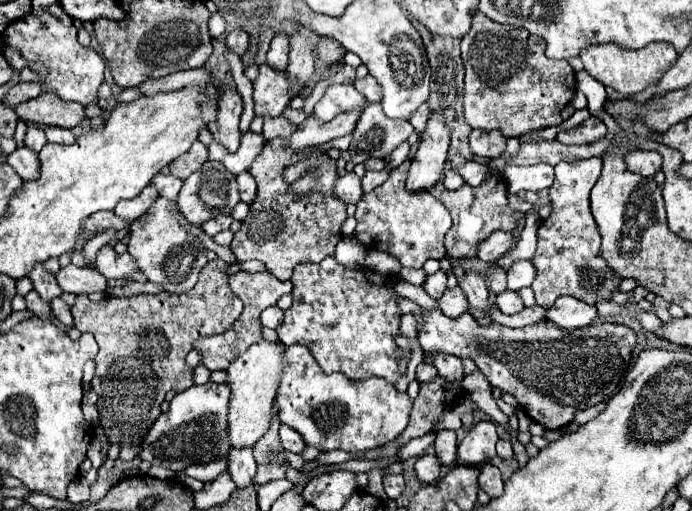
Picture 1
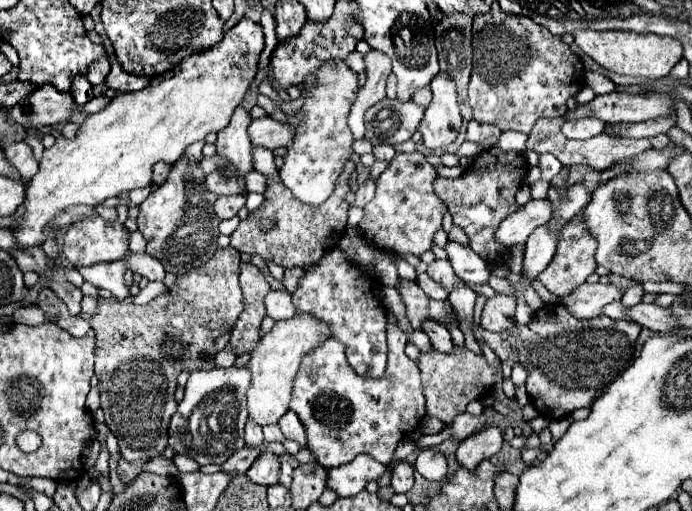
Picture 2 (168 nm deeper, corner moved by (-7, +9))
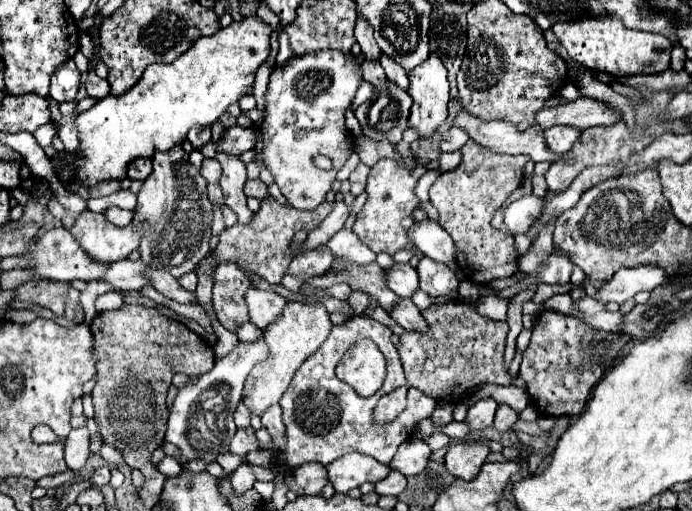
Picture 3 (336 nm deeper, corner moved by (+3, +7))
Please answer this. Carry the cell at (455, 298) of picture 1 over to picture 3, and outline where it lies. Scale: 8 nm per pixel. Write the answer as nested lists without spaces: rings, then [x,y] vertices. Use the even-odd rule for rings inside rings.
[[[394,263],[386,271],[386,285],[398,297],[412,297],[412,293],[418,289],[418,273],[410,263]]]

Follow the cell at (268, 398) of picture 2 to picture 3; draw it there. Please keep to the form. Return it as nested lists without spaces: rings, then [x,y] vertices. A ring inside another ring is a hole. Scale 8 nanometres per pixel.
[[[296,301],[286,303],[286,309],[280,313],[278,321],[270,323],[264,329],[264,341],[270,349],[270,355],[264,363],[254,365],[254,369],[250,371],[250,375],[244,383],[244,393],[242,393],[244,405],[256,415],[260,415],[268,407],[276,405],[280,401],[282,393],[288,389],[288,385],[290,385],[294,373],[298,371],[298,367],[314,351],[318,351],[318,347],[330,335],[330,329],[332,329],[332,321],[330,321],[330,315],[328,315],[324,305],[320,305],[320,303],[310,305],[310,303],[296,303]]]

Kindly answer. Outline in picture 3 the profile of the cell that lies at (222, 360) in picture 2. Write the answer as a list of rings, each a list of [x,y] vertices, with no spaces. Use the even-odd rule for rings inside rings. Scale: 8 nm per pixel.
[[[214,315],[214,321],[212,321],[212,327],[214,327],[214,333],[218,337],[218,343],[214,345],[214,353],[220,359],[220,357],[224,357],[226,353],[230,353],[238,345],[238,339],[236,339],[236,335],[232,331],[228,331],[228,329],[224,329],[220,325],[220,321],[216,319],[216,315]]]

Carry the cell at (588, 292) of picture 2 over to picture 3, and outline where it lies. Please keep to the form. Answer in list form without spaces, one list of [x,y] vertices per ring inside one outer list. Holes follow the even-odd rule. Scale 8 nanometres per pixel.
[[[642,265],[634,269],[618,269],[618,273],[606,281],[594,295],[594,299],[608,303],[626,303],[640,291],[652,291],[666,281],[666,271],[656,265]]]

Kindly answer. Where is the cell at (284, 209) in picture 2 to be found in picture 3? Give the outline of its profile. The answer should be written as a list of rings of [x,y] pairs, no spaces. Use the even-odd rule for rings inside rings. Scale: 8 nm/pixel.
[[[272,197],[262,199],[260,211],[254,215],[254,221],[248,225],[234,225],[234,227],[226,227],[220,235],[218,235],[218,245],[214,249],[214,261],[222,263],[222,261],[234,261],[236,265],[242,265],[258,275],[262,275],[268,283],[276,285],[280,283],[284,271],[288,269],[290,261],[292,261],[292,253],[290,253],[290,241],[296,233],[296,229],[306,229],[312,231],[316,225],[320,225],[326,215],[332,211],[332,203],[324,201],[322,205],[318,205],[312,211],[296,211],[292,207],[284,207],[278,205]]]

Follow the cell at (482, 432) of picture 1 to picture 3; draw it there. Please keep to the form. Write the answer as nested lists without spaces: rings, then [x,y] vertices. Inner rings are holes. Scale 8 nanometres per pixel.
[[[458,443],[450,445],[446,453],[446,469],[460,479],[472,481],[480,467],[484,465],[490,449],[486,445],[470,445],[470,443]]]

